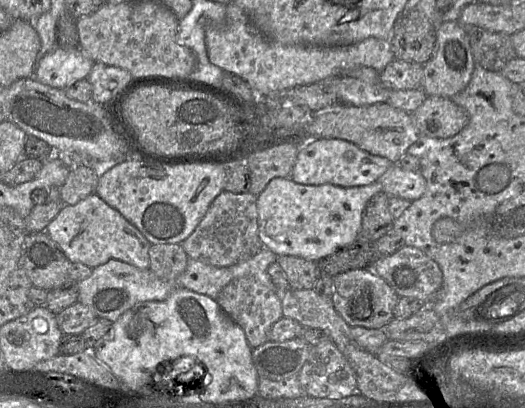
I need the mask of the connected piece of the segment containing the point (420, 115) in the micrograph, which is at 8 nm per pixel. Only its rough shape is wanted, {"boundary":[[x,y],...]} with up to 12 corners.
{"boundary":[[427,97],[411,116],[420,136],[455,136],[464,108]]}

